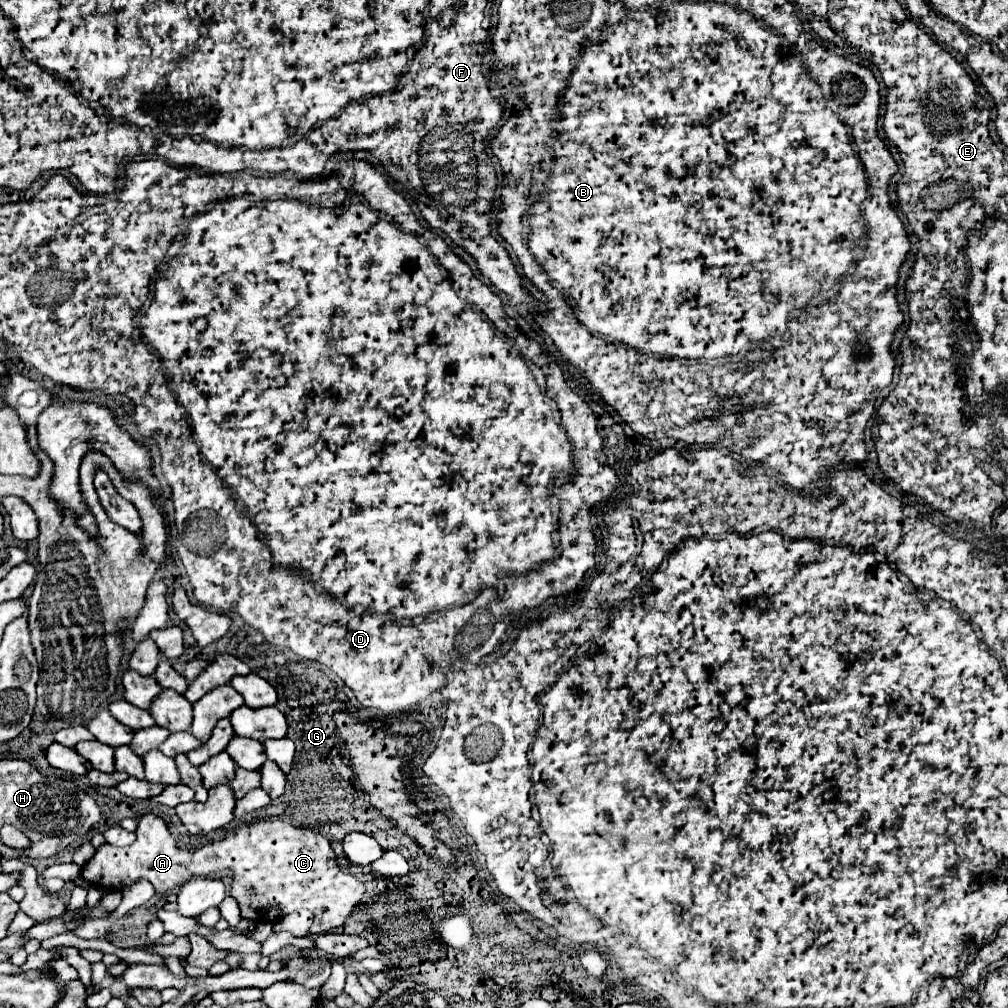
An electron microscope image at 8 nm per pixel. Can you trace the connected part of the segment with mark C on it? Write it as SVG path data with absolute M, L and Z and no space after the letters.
M280 819L250 821L240 829L236 829L234 833L228 833L218 843L220 843L220 849L218 849L220 863L224 863L224 867L234 873L230 895L238 901L238 907L244 919L260 919L260 921L274 923L276 919L288 913L294 913L298 909L310 909L314 913L314 923L310 927L310 933L320 935L342 927L350 917L352 909L362 903L364 883L354 875L342 871L338 867L336 853L330 841L308 827L296 827Z

